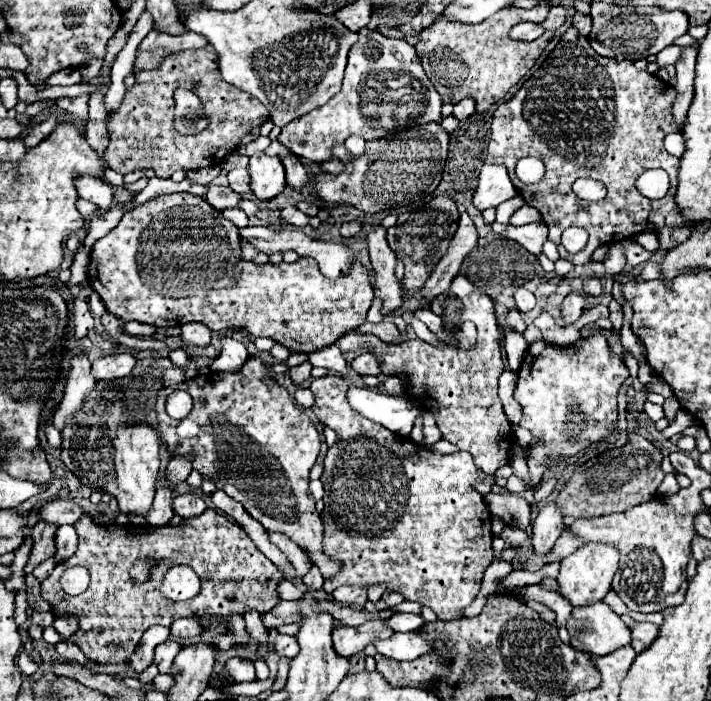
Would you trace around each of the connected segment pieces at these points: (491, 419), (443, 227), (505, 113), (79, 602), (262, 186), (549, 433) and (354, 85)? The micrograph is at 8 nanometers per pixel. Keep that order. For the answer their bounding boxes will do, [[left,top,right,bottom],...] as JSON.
[[336,275,512,475],[388,195,458,299],[486,27,684,265],[41,509,284,663],[248,153,286,199],[514,331,630,481],[278,27,442,163]]

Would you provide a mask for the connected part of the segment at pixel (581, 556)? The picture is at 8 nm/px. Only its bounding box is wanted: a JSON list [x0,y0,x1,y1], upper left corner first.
[558,543,620,605]

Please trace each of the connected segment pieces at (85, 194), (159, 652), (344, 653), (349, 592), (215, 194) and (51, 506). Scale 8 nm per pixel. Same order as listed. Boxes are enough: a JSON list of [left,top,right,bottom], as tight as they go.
[[76,175,112,209],[154,639,180,673],[332,621,392,659],[332,587,368,609],[204,185,242,211],[36,499,84,527]]

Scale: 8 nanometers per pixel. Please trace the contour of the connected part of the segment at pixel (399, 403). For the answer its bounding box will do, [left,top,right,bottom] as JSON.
[348,387,420,437]

